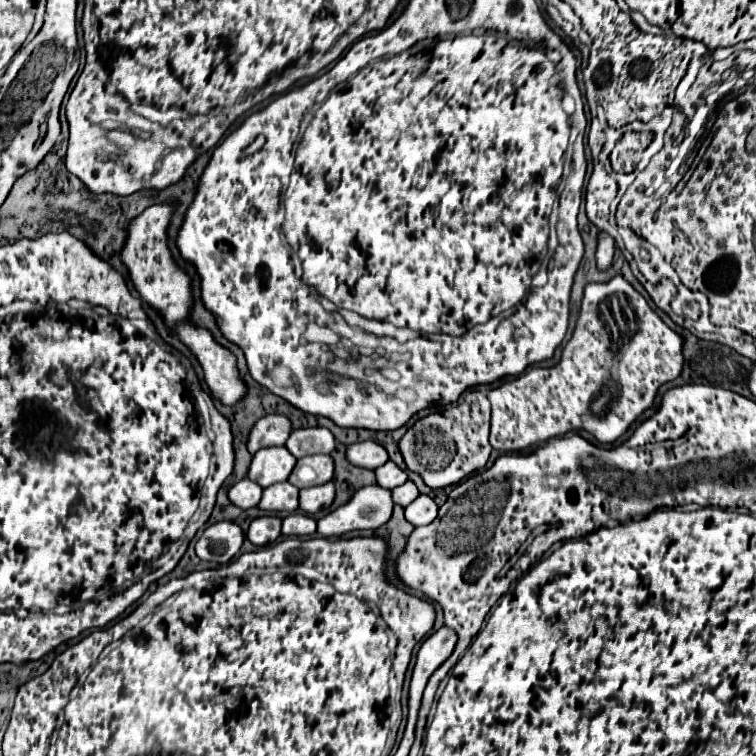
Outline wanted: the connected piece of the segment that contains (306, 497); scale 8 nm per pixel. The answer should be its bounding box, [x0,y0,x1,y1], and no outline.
[300,482,334,514]

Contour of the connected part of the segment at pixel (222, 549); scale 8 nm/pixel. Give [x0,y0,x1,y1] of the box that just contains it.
[196,522,244,564]

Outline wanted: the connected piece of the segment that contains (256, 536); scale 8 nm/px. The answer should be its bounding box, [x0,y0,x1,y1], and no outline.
[246,516,282,546]

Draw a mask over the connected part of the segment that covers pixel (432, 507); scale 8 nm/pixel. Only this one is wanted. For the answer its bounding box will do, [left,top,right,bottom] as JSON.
[406,496,438,526]

